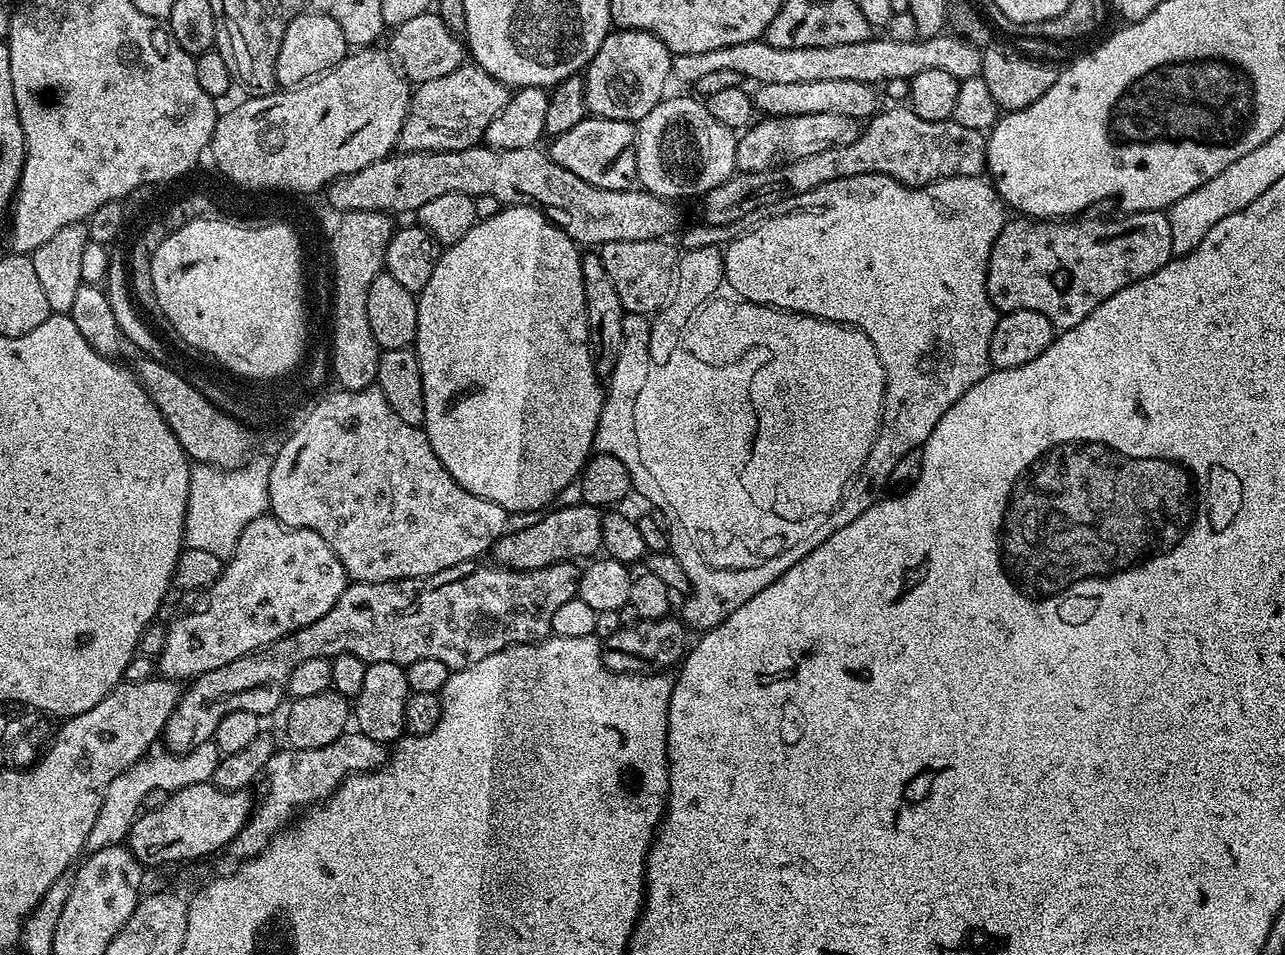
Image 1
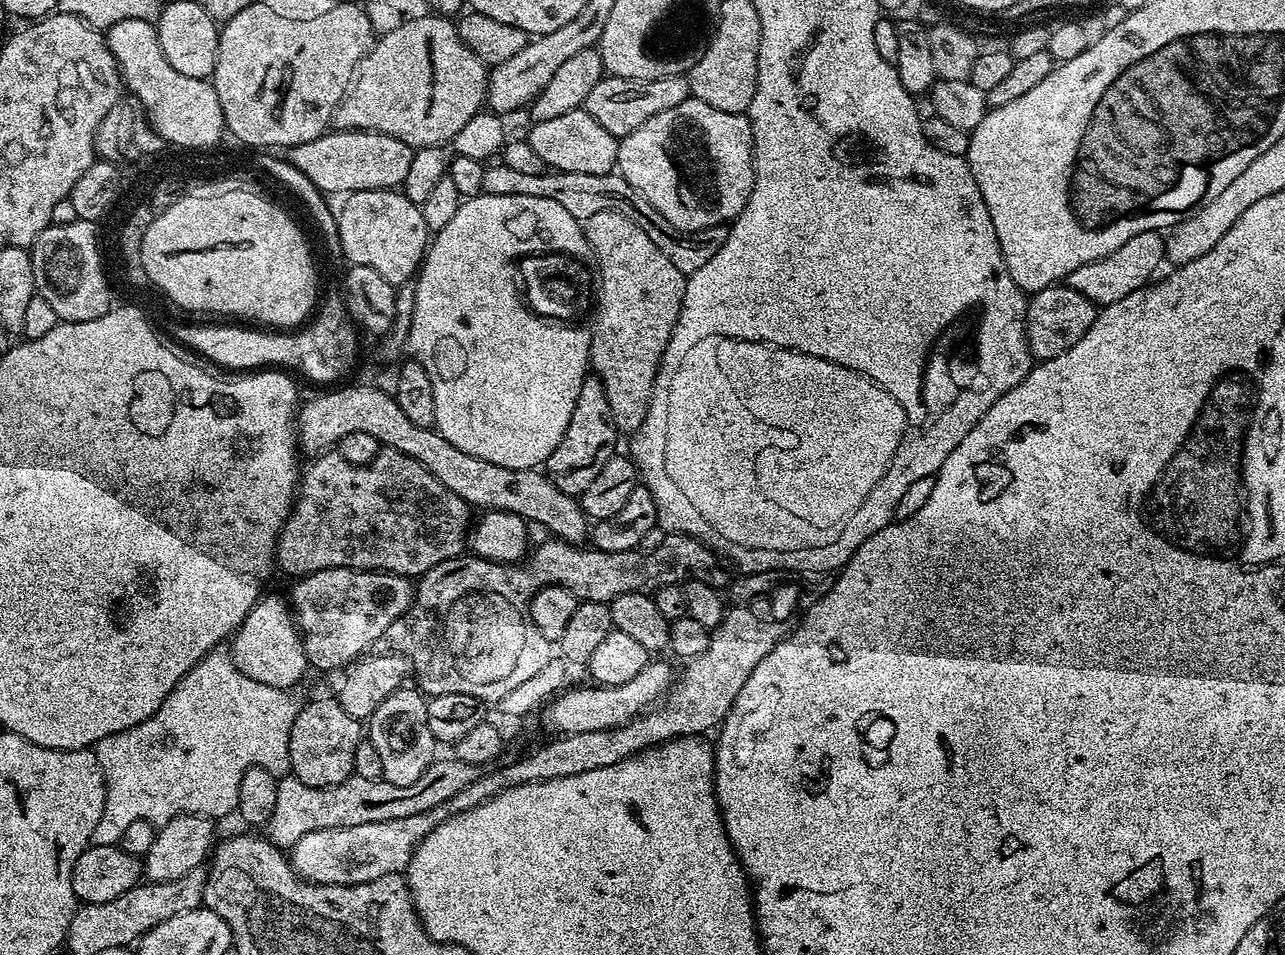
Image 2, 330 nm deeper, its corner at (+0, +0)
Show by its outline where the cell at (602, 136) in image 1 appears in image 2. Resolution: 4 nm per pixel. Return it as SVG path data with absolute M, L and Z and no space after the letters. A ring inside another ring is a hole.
M575 108L570 110L570 114L549 118L546 122L535 122L531 127L526 141L549 169L574 174L606 174L616 168L620 140L595 118L590 118L583 108Z

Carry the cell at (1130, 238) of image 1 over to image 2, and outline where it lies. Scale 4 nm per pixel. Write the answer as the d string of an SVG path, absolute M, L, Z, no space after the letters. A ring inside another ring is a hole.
M1160 232L1134 234L1134 238L1130 238L1130 242L1122 242L1118 250L1094 262L1086 262L1078 266L1078 270L1067 276L1066 283L1069 288L1078 290L1078 294L1086 294L1086 298L1093 300L1097 306L1113 304L1118 302L1118 298L1126 298L1126 294L1134 294L1134 290L1145 287L1157 275L1155 272L1165 260L1166 240Z

